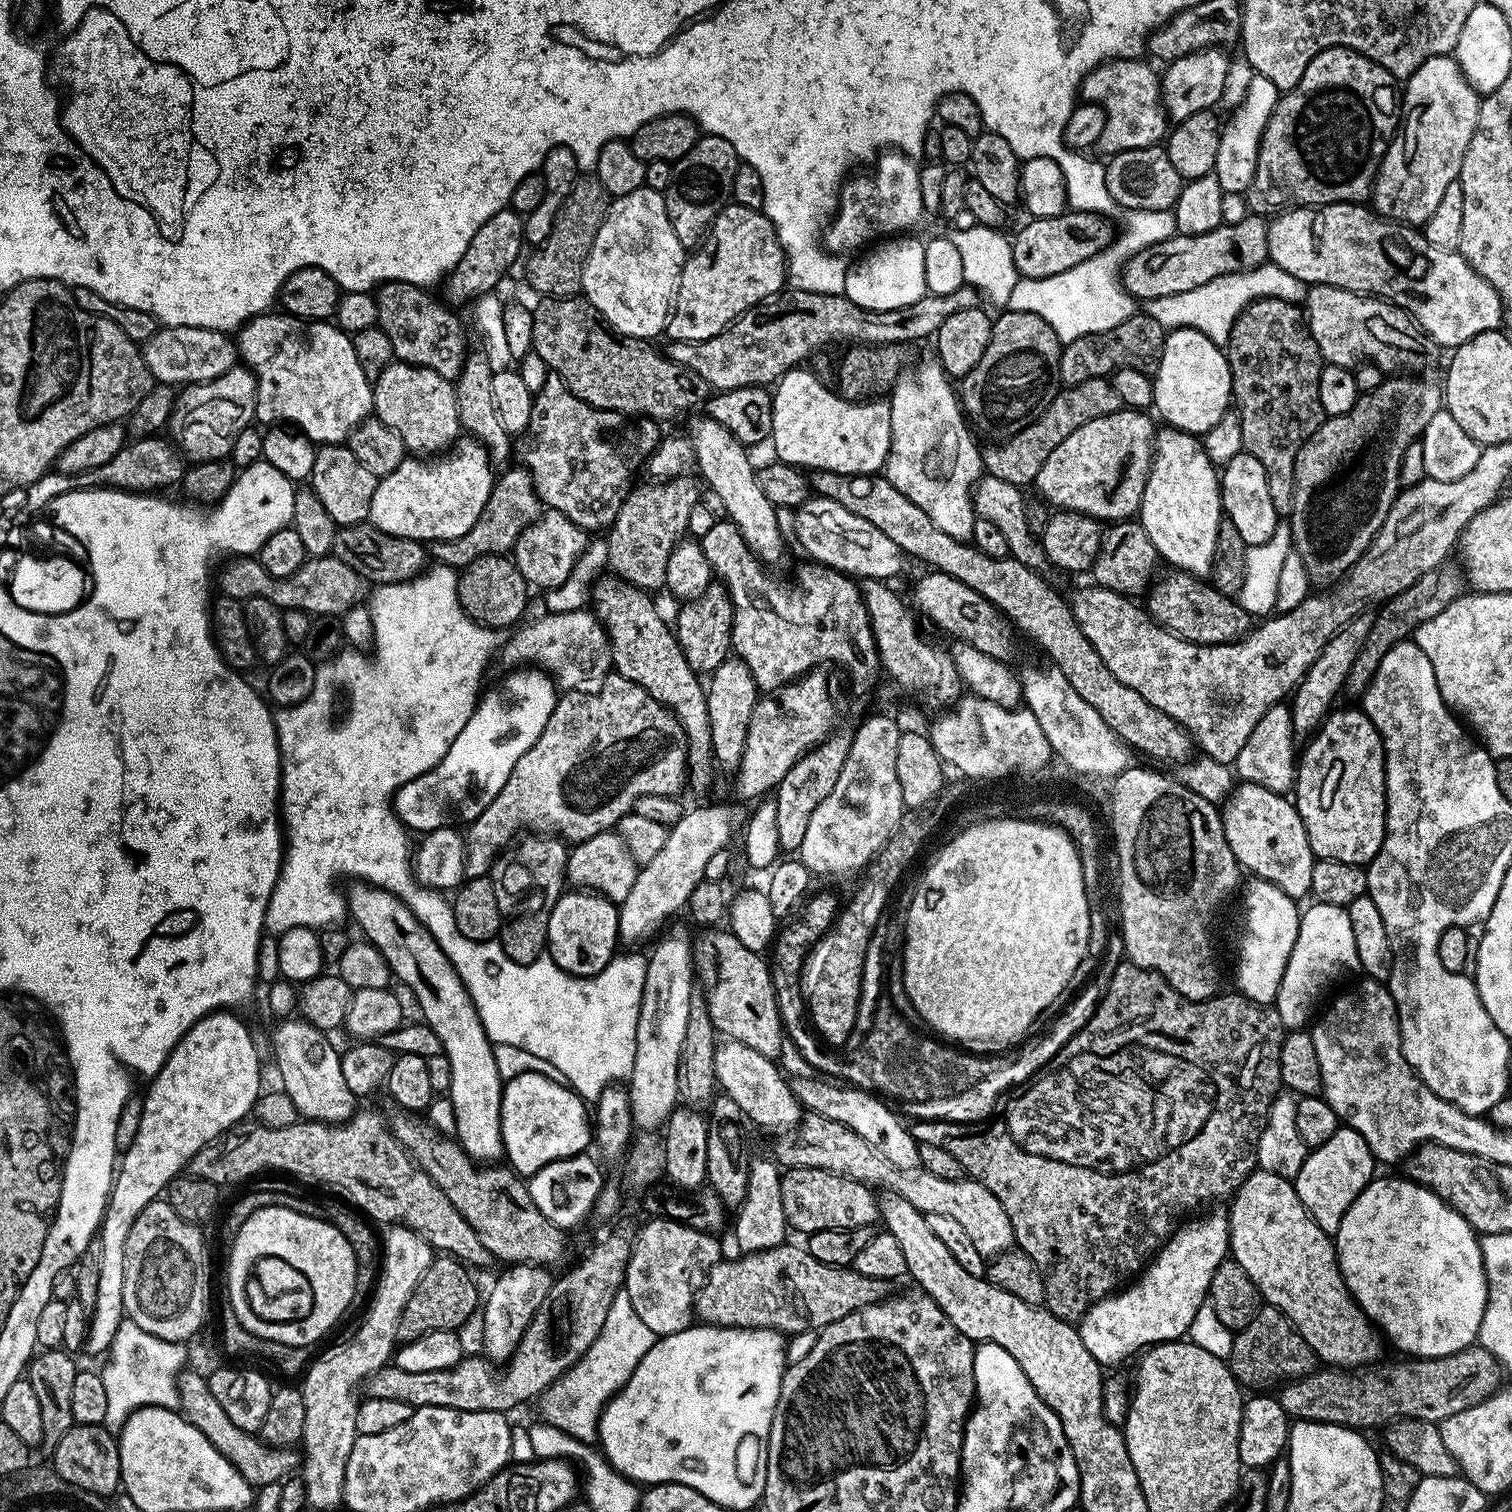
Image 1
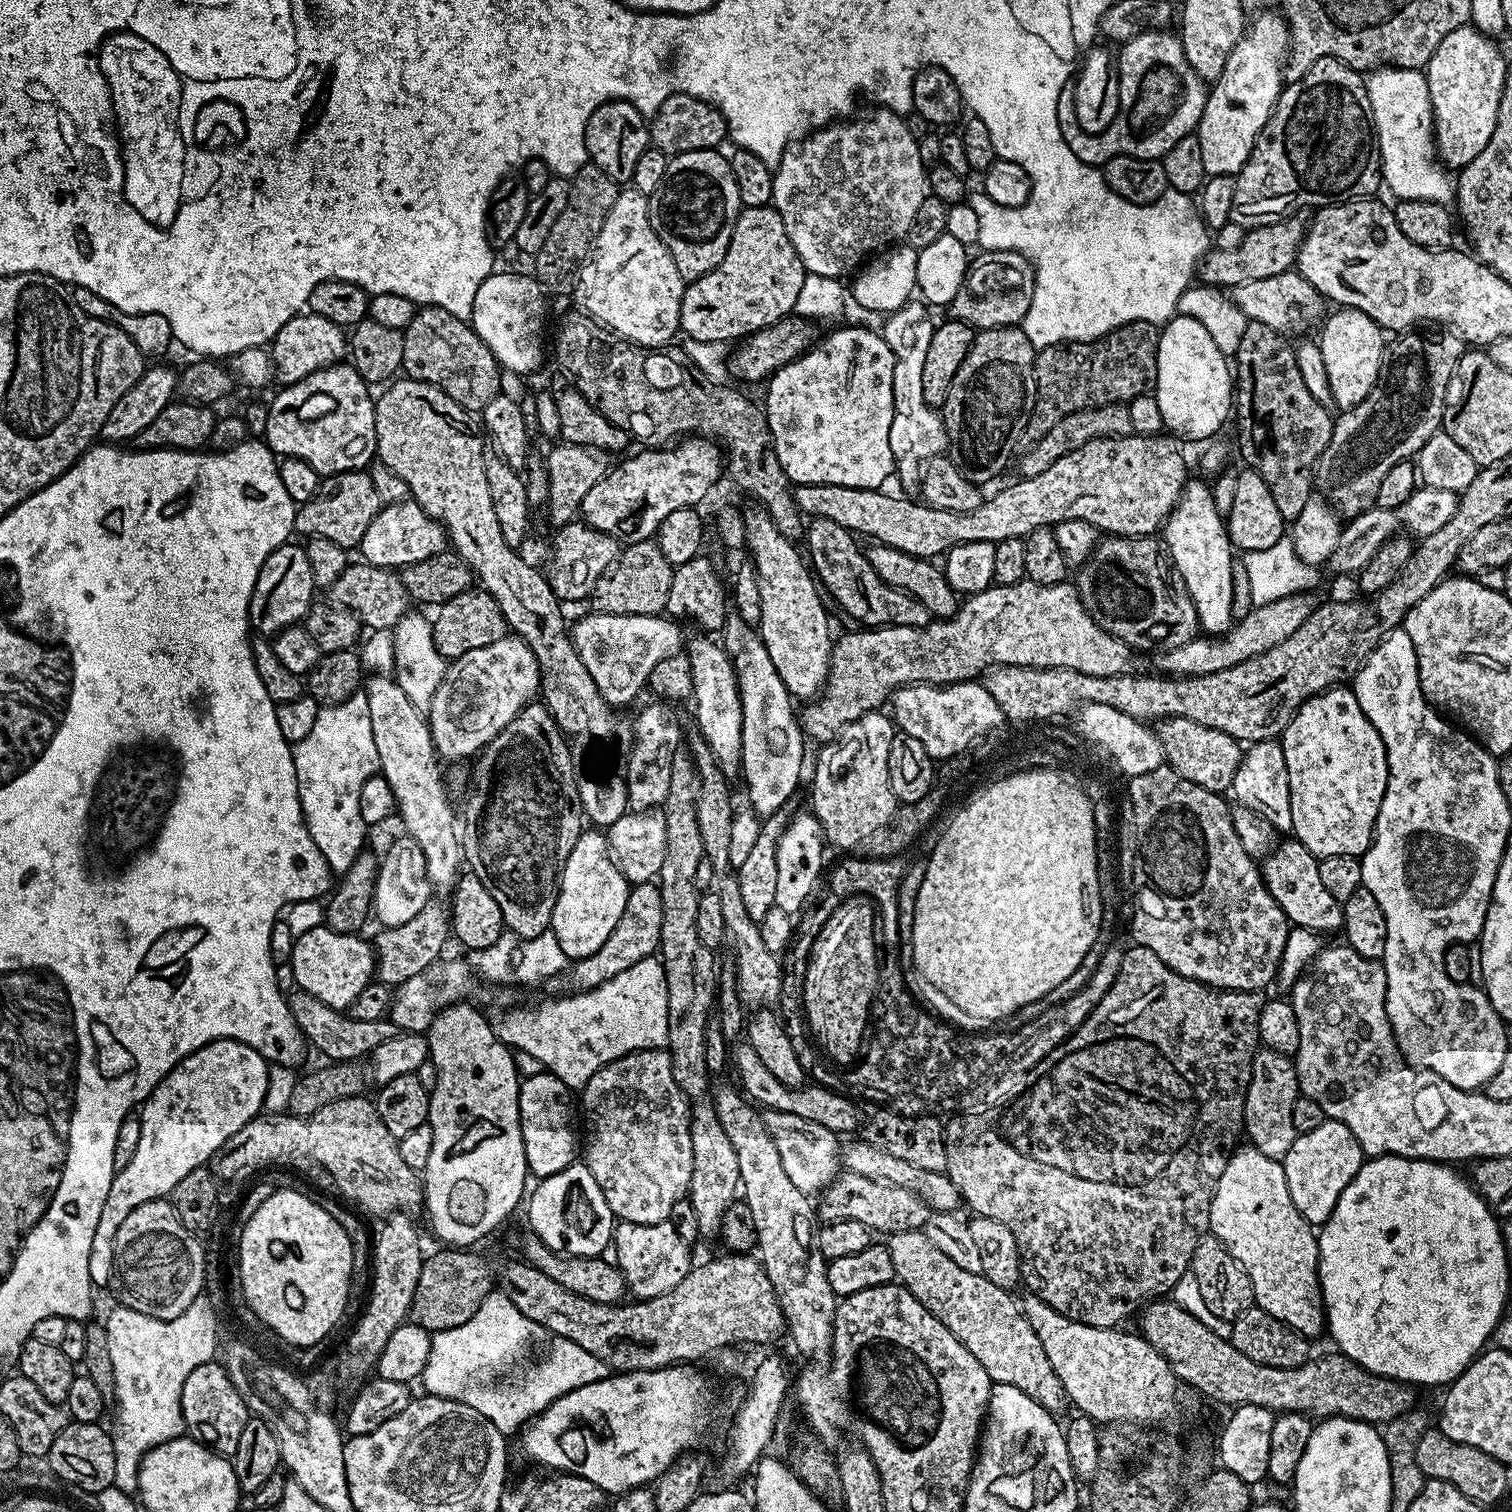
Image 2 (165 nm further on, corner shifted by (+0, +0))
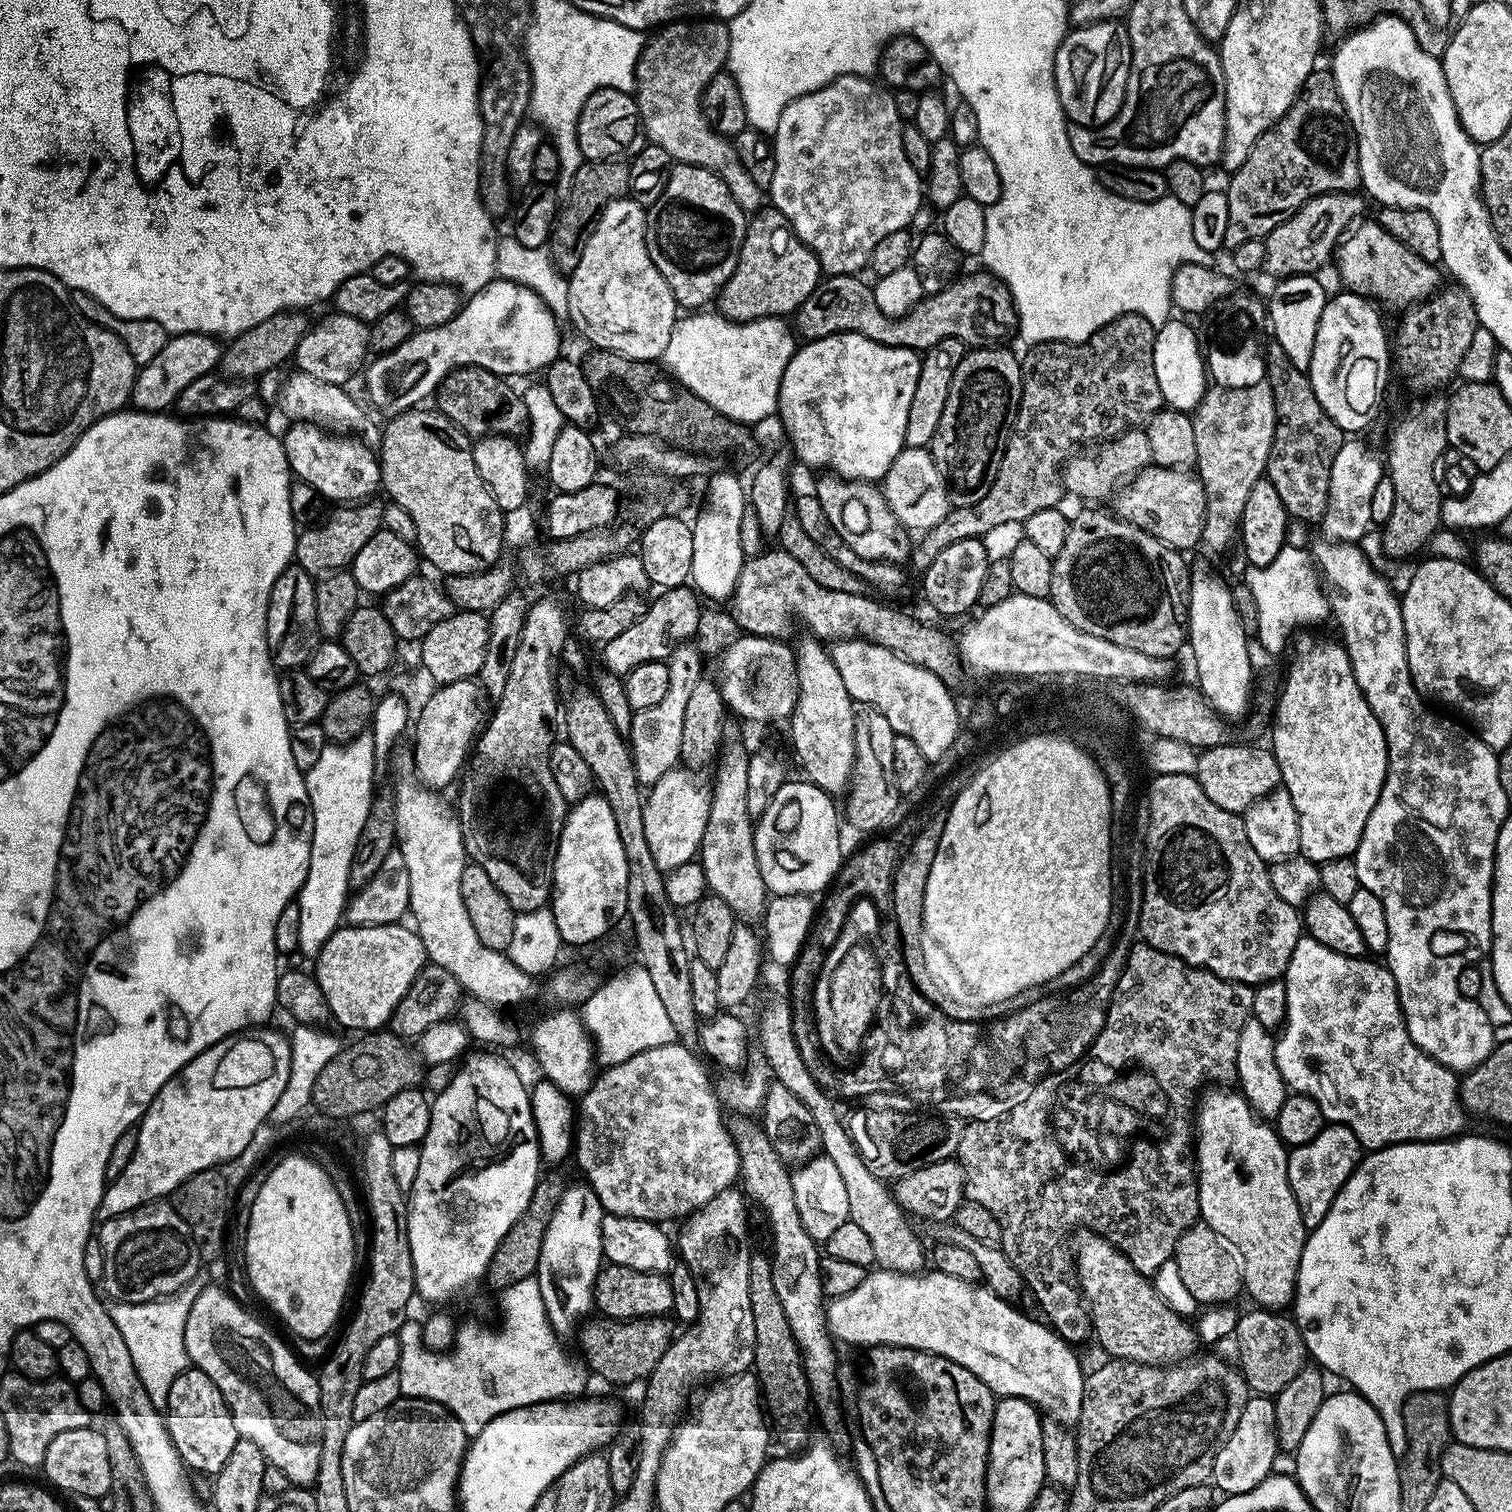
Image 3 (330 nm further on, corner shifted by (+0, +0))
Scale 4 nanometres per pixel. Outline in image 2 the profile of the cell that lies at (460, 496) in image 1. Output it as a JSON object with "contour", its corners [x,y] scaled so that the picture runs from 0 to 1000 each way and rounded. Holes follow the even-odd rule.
{"contour":[[[271,329],[265,333],[255,333],[252,335],[247,345],[242,348],[242,353],[239,353],[239,358],[237,360],[240,372],[247,373],[251,376],[264,377],[270,373],[279,372],[287,366],[294,364],[295,353],[293,347],[290,347],[286,341],[283,341],[279,335]]]}

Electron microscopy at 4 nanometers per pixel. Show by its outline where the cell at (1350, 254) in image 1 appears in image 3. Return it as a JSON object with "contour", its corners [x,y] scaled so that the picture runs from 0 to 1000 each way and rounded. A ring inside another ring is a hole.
{"contour":[[[900,145],[884,163],[882,175],[884,173],[884,180],[889,187],[887,188],[891,192],[918,204],[931,205],[944,198],[952,190],[953,178],[944,175],[938,168],[927,163],[927,160],[922,158],[909,145],[905,145]]]}

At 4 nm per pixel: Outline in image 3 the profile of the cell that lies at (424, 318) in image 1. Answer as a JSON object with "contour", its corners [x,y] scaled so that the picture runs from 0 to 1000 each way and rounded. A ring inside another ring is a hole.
{"contour":[[[304,242],[300,243],[294,249],[293,254],[290,257],[290,263],[291,262],[290,272],[294,275],[298,276],[304,283],[306,283],[310,287],[329,286],[330,284],[338,285],[341,280],[344,280],[349,275],[349,270],[347,268],[347,265],[338,257],[337,252],[334,249],[327,247],[321,243],[316,243],[314,242]]]}

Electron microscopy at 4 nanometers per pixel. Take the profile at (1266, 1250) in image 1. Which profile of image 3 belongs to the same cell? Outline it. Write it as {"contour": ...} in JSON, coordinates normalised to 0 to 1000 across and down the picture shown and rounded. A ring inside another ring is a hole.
{"contour":[[[804,721],[794,733],[794,755],[790,761],[794,781],[794,804],[806,816],[816,821],[823,839],[823,855],[826,854],[836,866],[849,866],[855,862],[860,833],[862,829],[864,813],[858,795],[852,781],[852,763],[849,754],[832,740],[822,724],[815,721]]]}

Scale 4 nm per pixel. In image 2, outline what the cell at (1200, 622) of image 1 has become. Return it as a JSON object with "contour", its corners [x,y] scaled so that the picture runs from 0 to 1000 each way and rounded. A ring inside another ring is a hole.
{"contour":[[[733,354],[728,356],[711,381],[712,393],[721,409],[749,430],[774,430],[792,420],[791,401],[786,395],[784,385],[780,382],[772,363],[764,354]]]}

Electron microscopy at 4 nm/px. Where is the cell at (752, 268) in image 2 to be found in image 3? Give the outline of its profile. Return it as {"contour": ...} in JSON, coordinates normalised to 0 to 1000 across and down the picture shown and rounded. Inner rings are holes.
{"contour":[[[505,136],[494,146],[488,176],[485,176],[485,181],[483,181],[475,195],[476,208],[485,213],[503,212],[505,209],[519,210],[526,207],[533,197],[540,192],[544,178],[540,169],[532,161],[528,163],[526,158],[521,165],[521,175],[515,172],[515,168],[512,169],[512,173],[513,175],[511,175],[511,137]]]}

